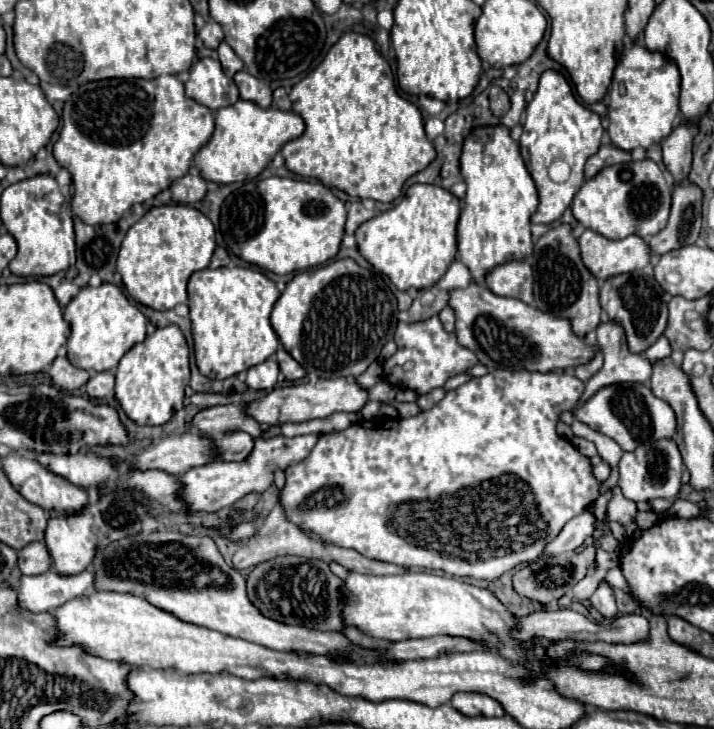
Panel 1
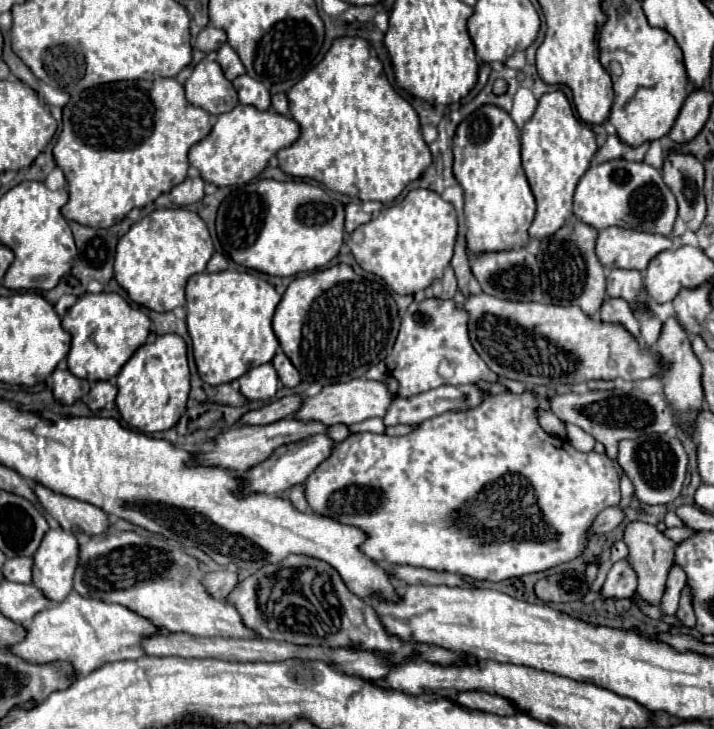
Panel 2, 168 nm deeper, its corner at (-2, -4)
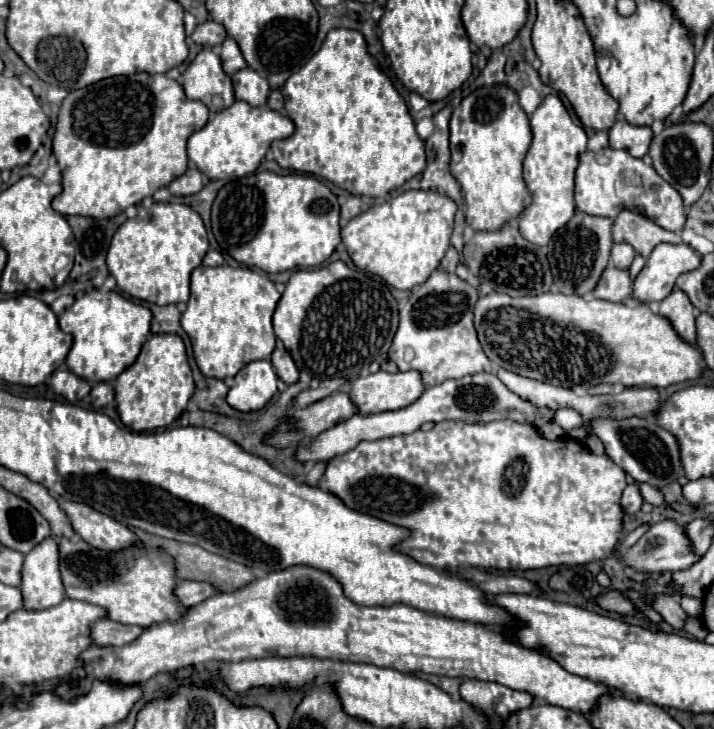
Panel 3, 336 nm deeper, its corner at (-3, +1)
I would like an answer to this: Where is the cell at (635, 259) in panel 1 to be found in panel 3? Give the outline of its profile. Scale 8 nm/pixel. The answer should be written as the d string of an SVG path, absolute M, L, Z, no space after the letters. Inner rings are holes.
M621 210L613 224L613 240L615 242L627 242L635 248L637 254L643 254L645 258L653 252L653 248L661 242L669 244L681 244L681 236L677 232L669 232L661 226L657 226L647 216L641 216L633 210Z

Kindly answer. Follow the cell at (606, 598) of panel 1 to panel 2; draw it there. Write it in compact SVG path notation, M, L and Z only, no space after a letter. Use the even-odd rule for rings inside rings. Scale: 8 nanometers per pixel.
M628 559L616 561L608 571L608 577L600 589L602 599L624 599L636 593L636 573L628 565Z

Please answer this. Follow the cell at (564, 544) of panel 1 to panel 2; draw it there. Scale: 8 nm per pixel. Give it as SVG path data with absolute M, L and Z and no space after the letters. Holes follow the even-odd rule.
M608 507L608 509L604 509L604 511L594 519L594 523L592 523L592 527L590 527L588 537L610 533L616 525L620 525L622 515L624 515L624 513L622 513L622 509L620 509L620 507Z

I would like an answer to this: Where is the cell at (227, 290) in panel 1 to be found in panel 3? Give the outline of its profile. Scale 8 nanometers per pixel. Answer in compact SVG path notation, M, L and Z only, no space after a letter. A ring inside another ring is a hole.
M199 266L191 274L191 298L187 310L181 314L181 328L187 332L193 356L209 378L235 376L245 364L253 360L269 360L275 348L275 334L271 316L281 294L275 284L261 272L239 266Z

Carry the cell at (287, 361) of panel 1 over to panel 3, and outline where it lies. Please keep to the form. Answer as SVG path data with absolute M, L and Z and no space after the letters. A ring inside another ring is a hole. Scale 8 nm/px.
M277 342L277 348L271 354L271 364L277 372L277 376L285 382L285 384L293 384L299 380L299 370L293 362L293 358L289 356L289 352L283 348L281 342Z

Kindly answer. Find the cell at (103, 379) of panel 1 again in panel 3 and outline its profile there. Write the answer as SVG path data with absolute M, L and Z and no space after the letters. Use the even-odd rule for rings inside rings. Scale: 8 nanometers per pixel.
M99 382L91 388L91 404L95 408L105 408L107 404L111 404L115 398L113 386L109 382Z

